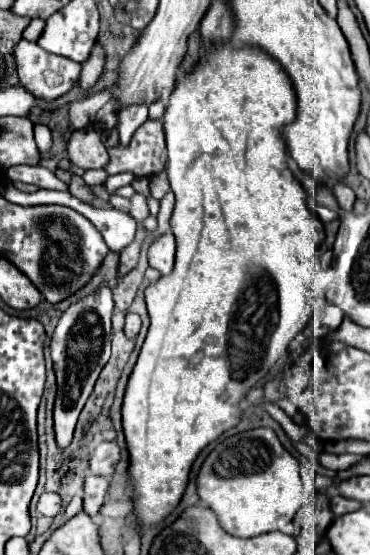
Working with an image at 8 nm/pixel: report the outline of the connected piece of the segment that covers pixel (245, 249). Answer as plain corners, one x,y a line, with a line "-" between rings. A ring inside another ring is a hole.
208,46
208,54
204,60
196,66
194,72
190,72
182,82
176,84
174,92
168,100
168,110
164,114
164,132
166,132
166,148
168,148
168,180
172,186
172,192
176,196
176,206
170,218
170,228
176,238
176,266
170,276
162,276
156,284
150,284
146,288
146,304
150,314
150,330
144,340
142,352
138,356
138,362
134,366
134,372
128,380
124,404
122,404
122,422
124,422
124,434
128,442
130,452
130,482
136,494
136,520
142,530
148,526
160,522
164,516
168,516
176,504
180,502
188,472
196,456
204,446
214,442
224,430
232,428
240,420
240,402
244,400
246,392
262,380
272,364
286,352
292,338
304,330
312,318
312,308
306,300
308,286
312,282
312,258
316,256
318,246
324,240
324,226
314,216
306,204
306,190
296,180
292,170
288,168
288,156
286,156
286,144
280,136
280,128
284,124
290,124
296,116
294,108
294,90
290,84
290,78
284,70
262,50
256,48
232,48
232,46

